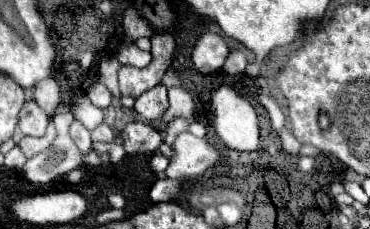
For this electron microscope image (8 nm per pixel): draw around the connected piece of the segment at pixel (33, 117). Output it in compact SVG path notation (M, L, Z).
M28 100L20 110L18 126L26 136L44 136L48 126L48 116L34 100Z

